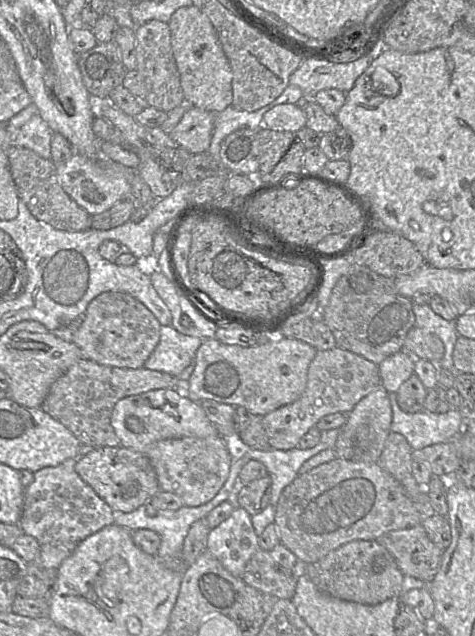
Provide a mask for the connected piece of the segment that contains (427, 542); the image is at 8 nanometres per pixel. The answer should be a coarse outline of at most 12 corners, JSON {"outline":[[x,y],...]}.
{"outline":[[421,525],[375,540],[404,575],[427,584],[444,550]]}

